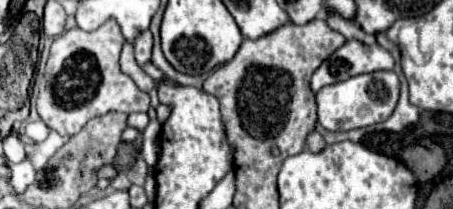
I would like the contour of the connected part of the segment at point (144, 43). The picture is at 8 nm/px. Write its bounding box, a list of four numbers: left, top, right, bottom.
[134,30,152,64]

